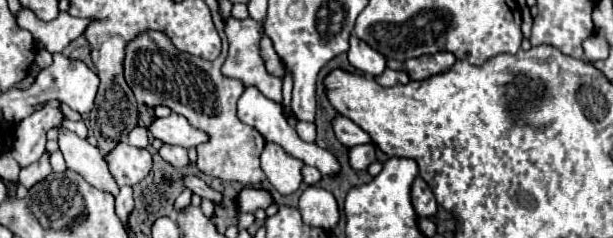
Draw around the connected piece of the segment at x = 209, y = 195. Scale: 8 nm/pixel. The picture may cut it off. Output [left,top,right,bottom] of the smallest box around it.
[185,176,223,206]

